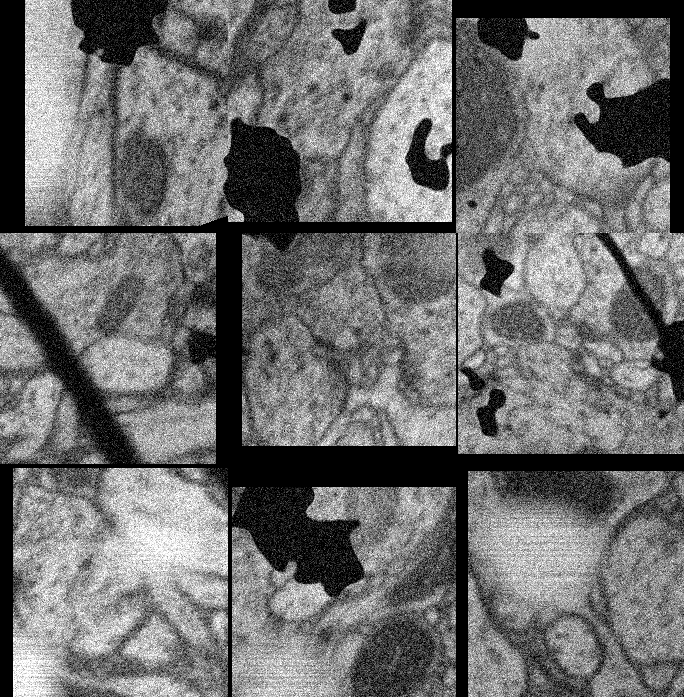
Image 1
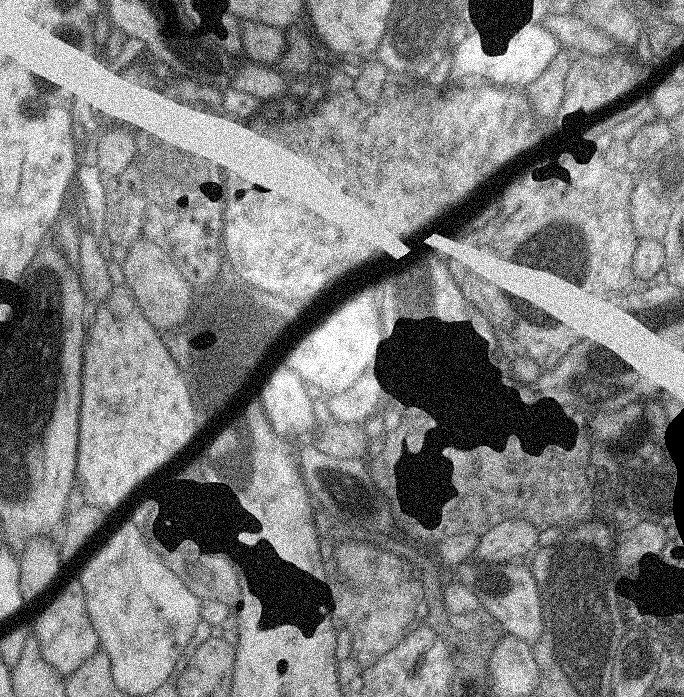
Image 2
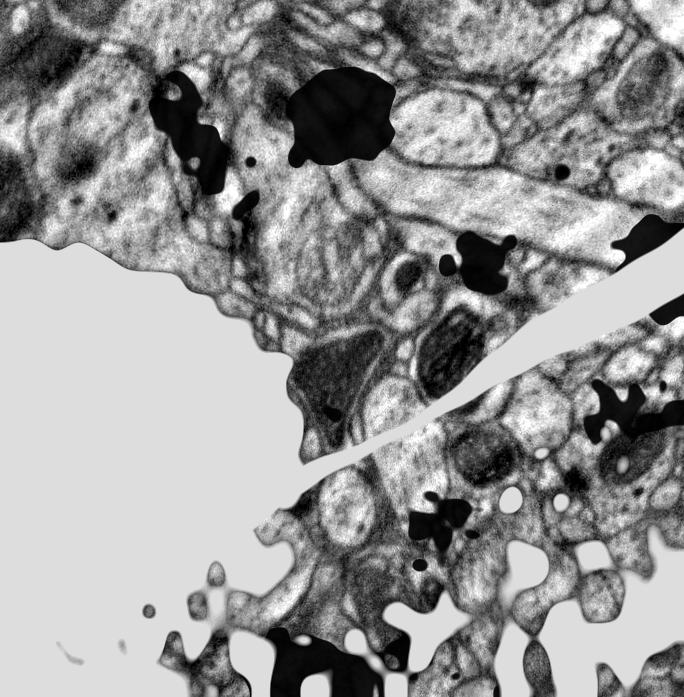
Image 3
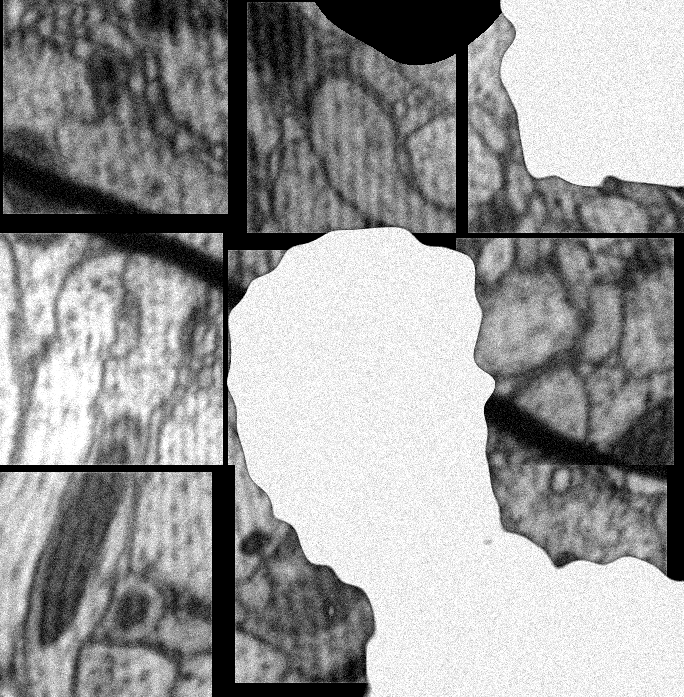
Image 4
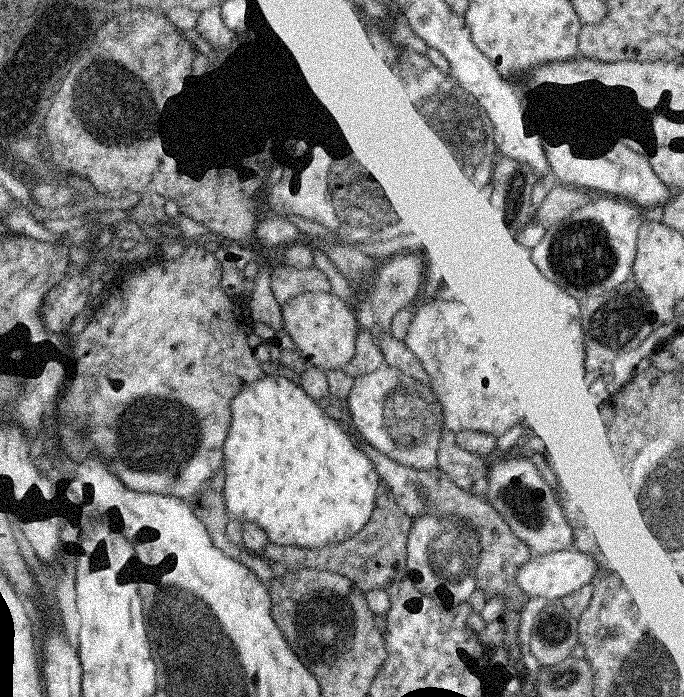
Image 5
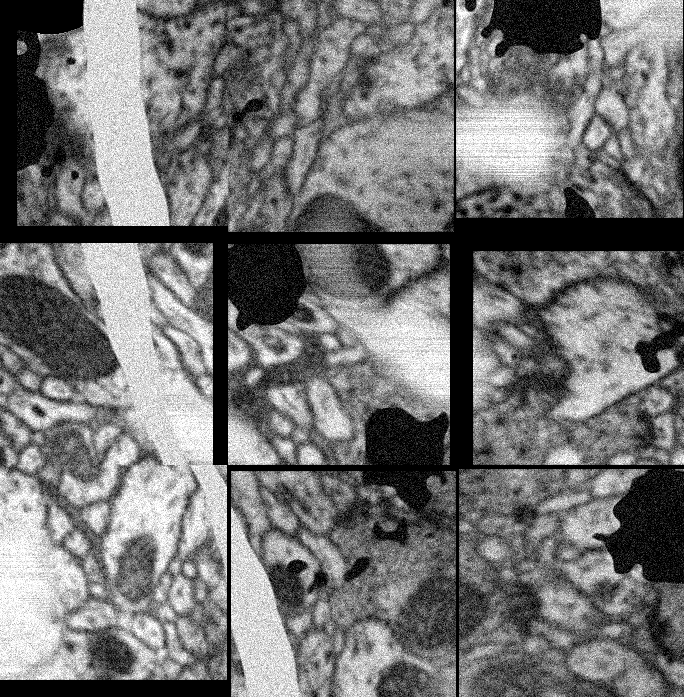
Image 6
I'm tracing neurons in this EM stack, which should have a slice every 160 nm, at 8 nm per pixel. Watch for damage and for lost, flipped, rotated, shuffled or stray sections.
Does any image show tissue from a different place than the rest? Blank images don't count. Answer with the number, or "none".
6

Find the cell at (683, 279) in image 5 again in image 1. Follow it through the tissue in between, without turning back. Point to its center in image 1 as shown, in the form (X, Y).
(554, 275)

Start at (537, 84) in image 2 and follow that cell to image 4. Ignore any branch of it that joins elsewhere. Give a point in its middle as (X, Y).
(602, 340)

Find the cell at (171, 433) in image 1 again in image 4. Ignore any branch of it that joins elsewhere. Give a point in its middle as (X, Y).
(486, 335)

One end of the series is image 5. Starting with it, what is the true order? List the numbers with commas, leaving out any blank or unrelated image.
5, 3, 1, 4, 2

